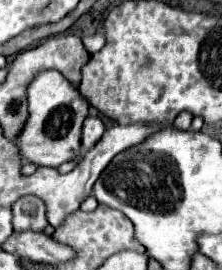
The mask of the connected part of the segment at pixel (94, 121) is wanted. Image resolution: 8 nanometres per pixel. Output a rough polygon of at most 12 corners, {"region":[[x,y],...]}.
{"region":[[87,116],[81,146],[89,150],[105,132],[101,118]]}

